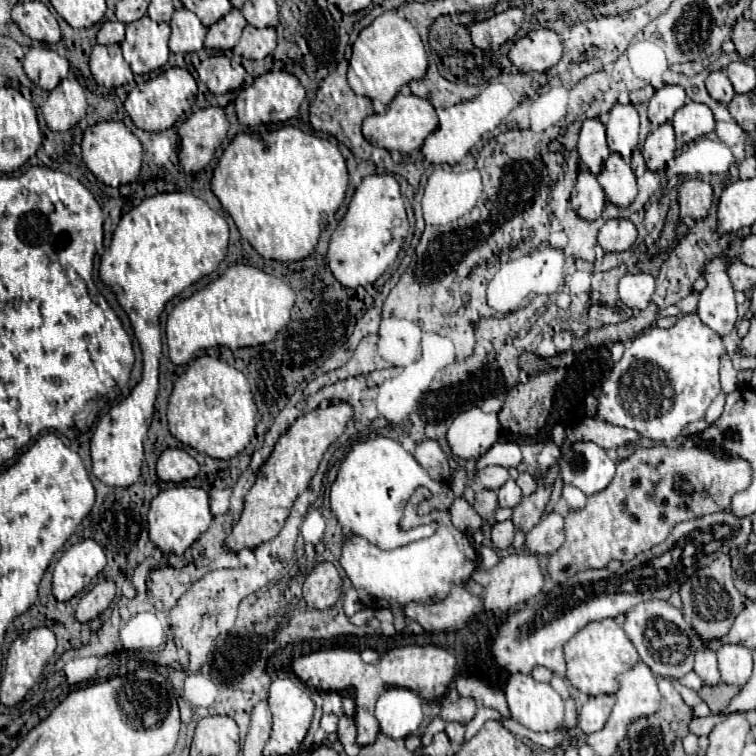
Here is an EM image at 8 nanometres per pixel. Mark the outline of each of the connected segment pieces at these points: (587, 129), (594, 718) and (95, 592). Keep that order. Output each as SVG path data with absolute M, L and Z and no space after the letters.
M587 119L579 133L579 161L581 165L593 173L599 175L603 169L603 163L609 157L609 147L605 141L605 127L599 123L599 119Z
M599 695L599 697L591 697L581 713L579 713L579 729L589 735L595 733L599 729L603 729L603 725L607 723L607 717L611 715L611 709L615 705L615 695Z
M101 581L97 583L81 601L79 607L75 611L75 619L79 623L87 623L93 621L95 617L99 617L113 601L115 597L115 583L113 581Z

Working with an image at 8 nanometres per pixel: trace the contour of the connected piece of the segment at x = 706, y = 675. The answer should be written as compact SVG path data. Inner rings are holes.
M701 641L697 653L695 653L695 673L701 677L705 685L717 685L719 683L719 669L715 659L715 647L707 641Z

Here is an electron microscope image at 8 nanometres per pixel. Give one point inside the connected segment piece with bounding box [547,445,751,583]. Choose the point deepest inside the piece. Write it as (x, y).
(655, 489)

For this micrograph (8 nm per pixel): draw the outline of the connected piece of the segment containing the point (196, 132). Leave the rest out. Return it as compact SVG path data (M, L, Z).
M205 107L193 113L179 127L179 169L183 173L203 171L227 137L227 129L229 121L221 107Z

